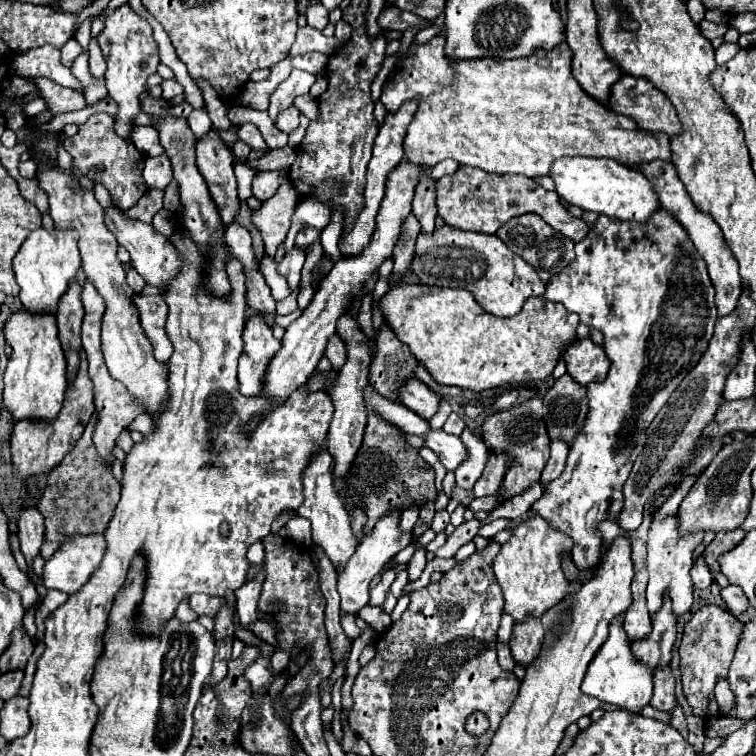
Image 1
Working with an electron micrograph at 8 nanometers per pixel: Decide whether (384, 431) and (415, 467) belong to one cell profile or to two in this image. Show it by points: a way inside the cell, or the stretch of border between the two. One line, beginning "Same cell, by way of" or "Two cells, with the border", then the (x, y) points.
Same cell, by way of (399, 463)

